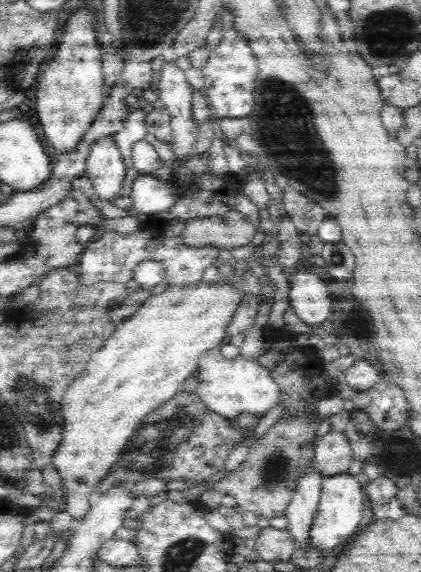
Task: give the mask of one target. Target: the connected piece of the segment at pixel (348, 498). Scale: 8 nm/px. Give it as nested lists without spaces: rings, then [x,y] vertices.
[[[348,472],[322,478],[321,495],[316,515],[310,527],[310,548],[336,549],[336,545],[344,545],[358,532],[358,525],[364,511],[363,486]]]

